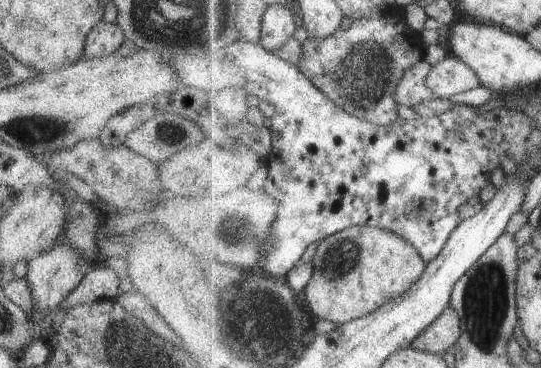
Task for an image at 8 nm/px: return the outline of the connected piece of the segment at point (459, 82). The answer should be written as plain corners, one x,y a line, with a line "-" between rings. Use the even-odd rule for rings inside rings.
446,55
445,59
432,66
431,73
427,75
427,87
435,97
453,97
481,86
478,73
461,61
455,55

